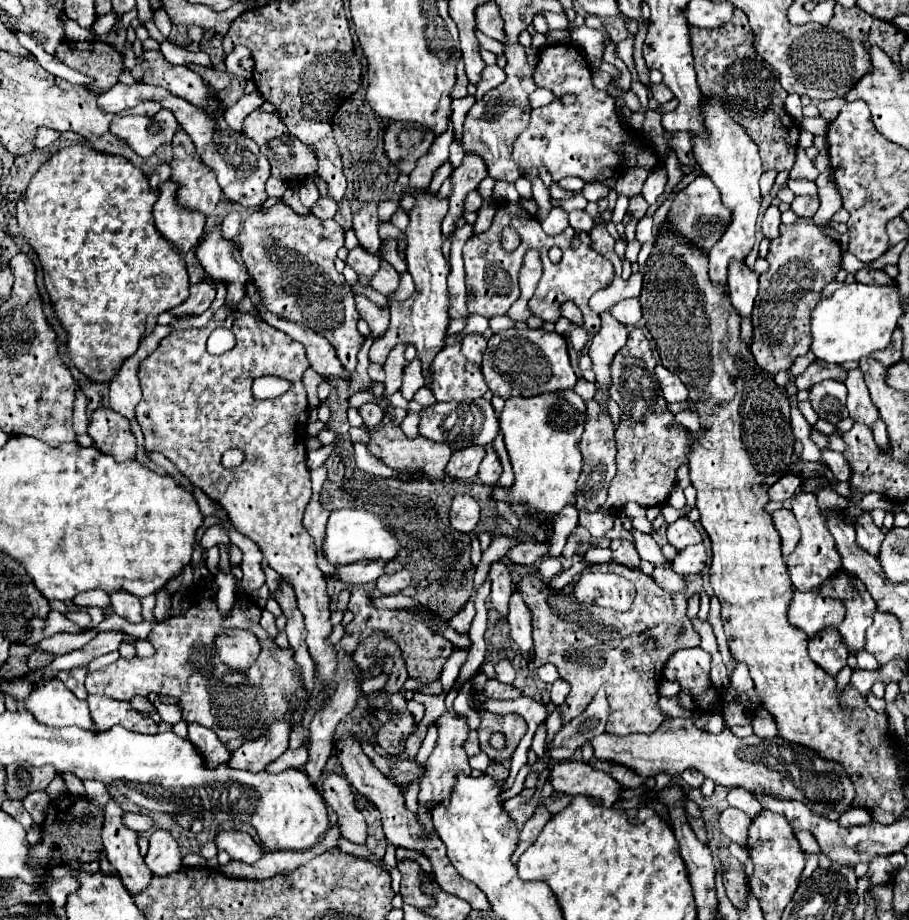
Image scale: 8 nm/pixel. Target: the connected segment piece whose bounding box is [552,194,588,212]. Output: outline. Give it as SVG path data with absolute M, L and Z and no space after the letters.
M576 194L574 198L568 198L568 200L552 200L554 206L562 206L566 212L572 212L572 210L582 210L588 202L582 194Z

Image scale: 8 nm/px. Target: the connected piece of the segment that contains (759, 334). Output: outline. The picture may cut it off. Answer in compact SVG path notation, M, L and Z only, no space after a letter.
M798 218L790 226L780 226L780 238L770 242L766 260L770 268L760 276L758 300L752 312L754 342L750 350L762 370L776 374L788 370L798 356L810 350L810 316L822 298L822 288L836 278L842 252L840 244L824 236L812 218Z

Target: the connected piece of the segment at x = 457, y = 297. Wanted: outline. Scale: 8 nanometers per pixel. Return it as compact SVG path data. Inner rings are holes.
M464 224L462 228L456 230L452 242L452 254L450 254L450 276L448 276L448 316L450 318L466 318L468 310L466 310L466 284L464 284L464 260L462 260L462 246L468 240L468 236L472 236L474 226L472 224Z

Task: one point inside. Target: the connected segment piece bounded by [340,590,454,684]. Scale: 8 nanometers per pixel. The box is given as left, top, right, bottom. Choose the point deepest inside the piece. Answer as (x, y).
(424, 651)

